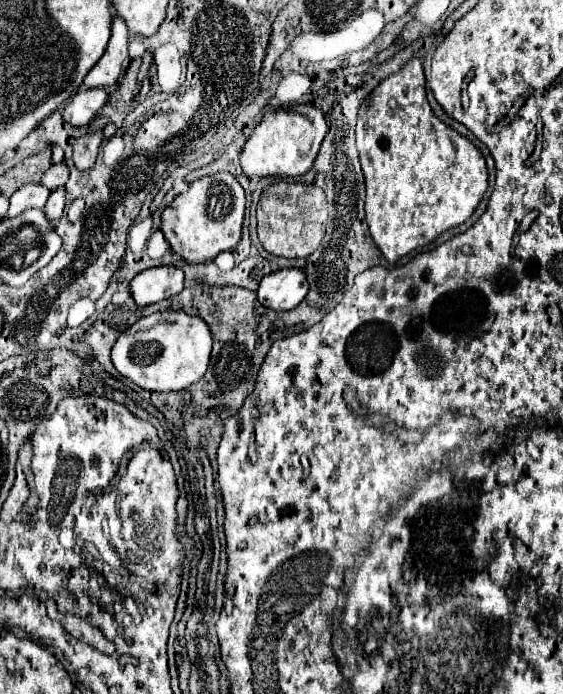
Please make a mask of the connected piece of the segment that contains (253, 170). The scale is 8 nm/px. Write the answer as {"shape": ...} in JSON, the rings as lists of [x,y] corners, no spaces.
{"shape":[[[312,103],[294,105],[290,109],[270,109],[264,113],[260,125],[250,133],[242,153],[240,153],[240,165],[242,171],[250,179],[258,177],[270,177],[270,175],[292,175],[298,177],[306,173],[322,145],[322,139],[326,135],[326,121],[322,115],[322,109],[318,109]]]}

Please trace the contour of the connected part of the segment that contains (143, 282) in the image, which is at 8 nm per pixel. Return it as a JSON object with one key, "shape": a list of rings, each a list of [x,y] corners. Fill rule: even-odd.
{"shape":[[[174,265],[166,267],[152,267],[146,271],[140,271],[130,281],[130,293],[132,299],[144,307],[158,303],[160,299],[168,299],[184,289],[184,273],[182,269]]]}

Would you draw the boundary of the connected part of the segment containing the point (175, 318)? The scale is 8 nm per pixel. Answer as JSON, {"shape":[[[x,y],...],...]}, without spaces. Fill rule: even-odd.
{"shape":[[[162,311],[162,313],[140,317],[134,325],[130,325],[124,333],[120,333],[120,337],[112,347],[112,363],[124,377],[132,379],[142,389],[180,391],[204,377],[206,367],[210,363],[210,351],[212,351],[212,335],[204,319],[186,315],[184,311]]]}

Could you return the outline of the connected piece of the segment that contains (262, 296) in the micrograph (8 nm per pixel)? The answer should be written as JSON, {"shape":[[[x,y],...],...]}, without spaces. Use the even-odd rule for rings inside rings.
{"shape":[[[278,269],[264,279],[260,279],[258,285],[258,301],[268,309],[288,311],[294,309],[304,295],[308,293],[308,281],[302,269]]]}

